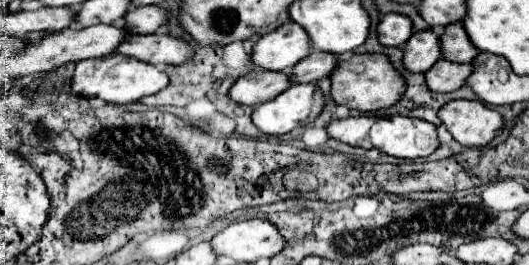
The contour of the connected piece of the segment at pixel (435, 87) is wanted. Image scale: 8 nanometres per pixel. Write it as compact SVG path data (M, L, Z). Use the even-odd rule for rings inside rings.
M440 57L434 63L434 67L424 73L424 77L426 77L426 85L430 91L448 93L448 91L460 89L470 73L472 73L472 65L450 63L450 61Z

